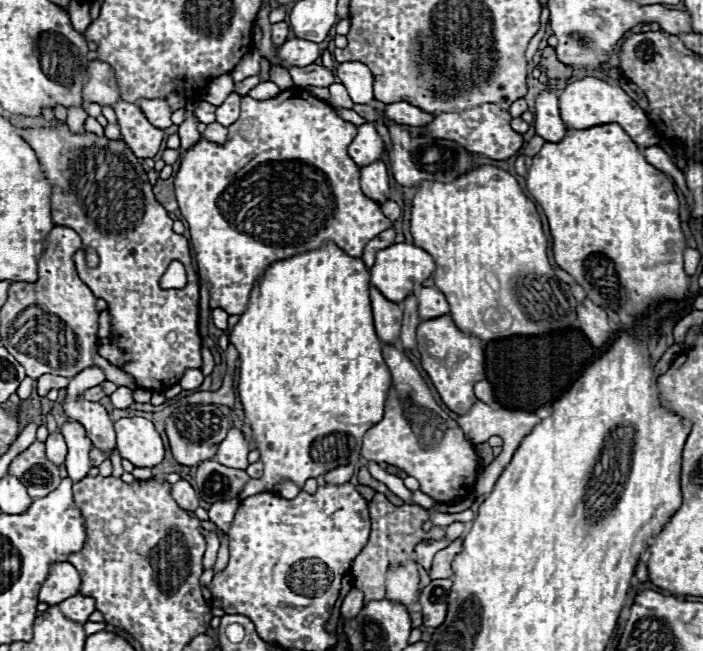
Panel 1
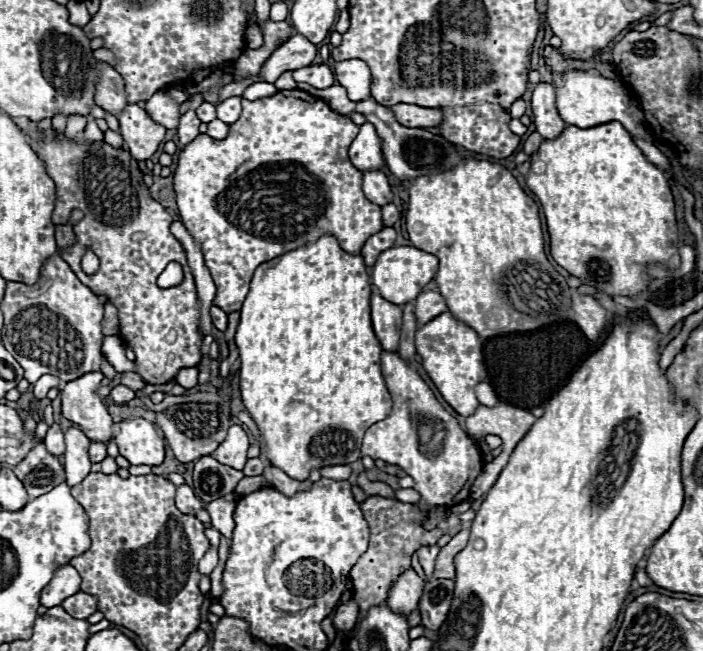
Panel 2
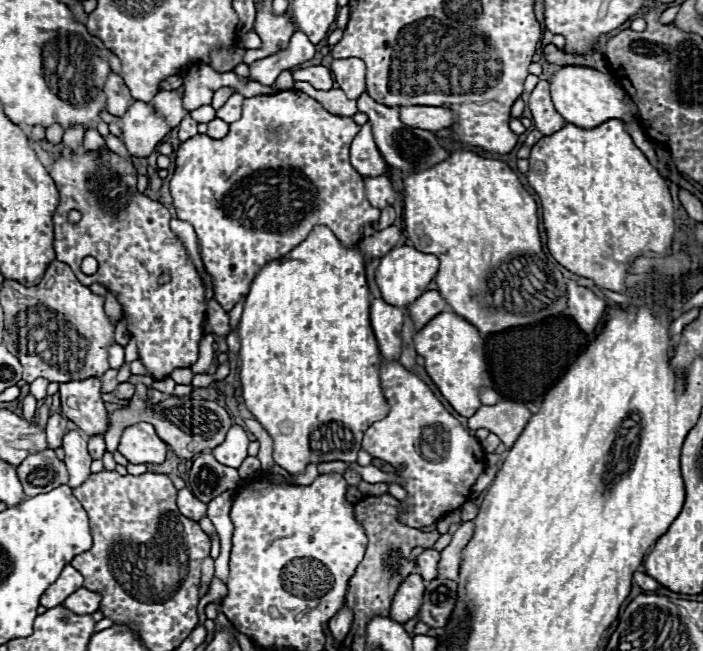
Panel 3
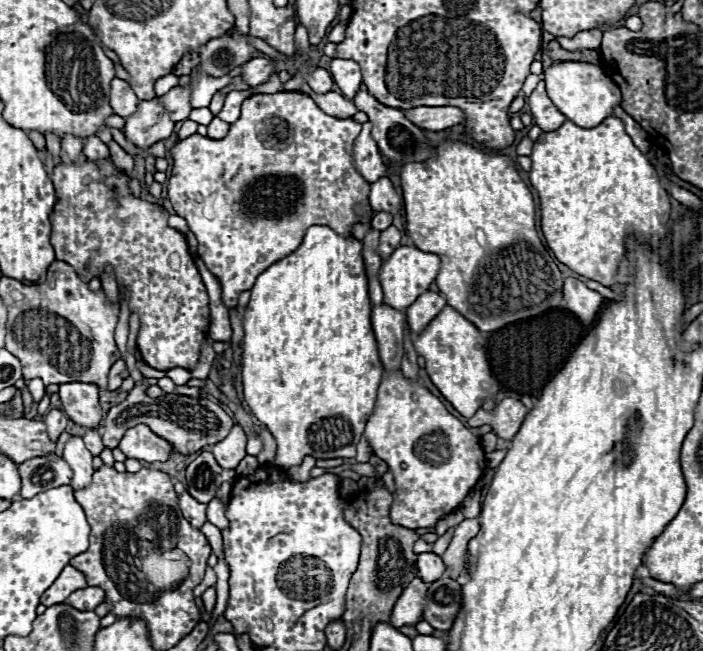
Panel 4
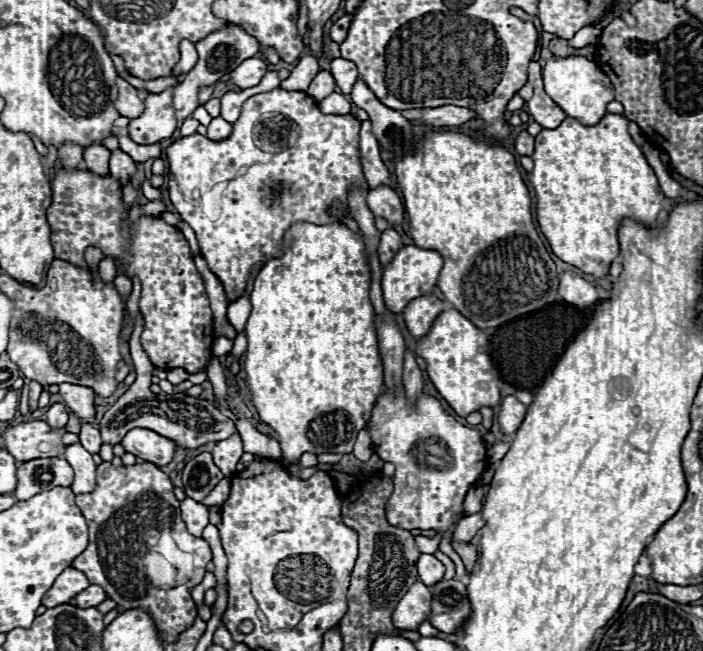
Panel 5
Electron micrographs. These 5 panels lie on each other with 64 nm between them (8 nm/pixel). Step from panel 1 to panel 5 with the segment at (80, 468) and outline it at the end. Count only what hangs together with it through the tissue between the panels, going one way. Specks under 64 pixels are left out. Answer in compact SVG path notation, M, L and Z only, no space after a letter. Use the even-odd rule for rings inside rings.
M72 444L66 446L64 458L74 468L74 484L70 486L74 494L90 494L90 490L96 486L96 464L92 460L92 454L80 444Z

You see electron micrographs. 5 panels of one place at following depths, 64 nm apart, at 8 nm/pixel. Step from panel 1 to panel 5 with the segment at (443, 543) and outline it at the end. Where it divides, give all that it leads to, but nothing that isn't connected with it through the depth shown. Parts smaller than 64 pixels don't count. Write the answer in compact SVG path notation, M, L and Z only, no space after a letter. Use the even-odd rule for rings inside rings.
M422 554L416 562L416 568L418 568L420 582L426 586L438 584L444 576L444 564L440 560L436 560L432 554Z

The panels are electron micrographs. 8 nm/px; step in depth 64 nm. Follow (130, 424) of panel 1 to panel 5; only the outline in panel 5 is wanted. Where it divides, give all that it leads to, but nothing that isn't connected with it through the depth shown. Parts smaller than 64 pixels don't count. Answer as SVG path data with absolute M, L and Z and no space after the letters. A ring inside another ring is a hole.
M132 428L124 440L122 446L126 452L132 452L134 456L142 458L144 462L152 462L156 466L164 466L172 462L176 452L176 442L170 438L162 438L160 434L146 430L146 428Z

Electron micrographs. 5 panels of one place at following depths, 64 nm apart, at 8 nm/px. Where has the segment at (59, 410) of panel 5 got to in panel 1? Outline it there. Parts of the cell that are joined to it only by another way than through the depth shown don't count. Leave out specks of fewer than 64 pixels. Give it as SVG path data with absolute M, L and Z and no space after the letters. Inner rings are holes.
M56 430L54 434L48 434L48 438L46 438L46 456L58 466L64 462L64 458L66 458L66 442L64 442L60 430Z

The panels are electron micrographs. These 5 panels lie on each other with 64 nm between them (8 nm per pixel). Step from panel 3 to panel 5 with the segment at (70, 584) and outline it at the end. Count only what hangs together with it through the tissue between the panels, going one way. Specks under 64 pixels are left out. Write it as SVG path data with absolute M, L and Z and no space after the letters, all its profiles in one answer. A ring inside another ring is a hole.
M66 568L54 582L54 586L44 594L42 604L46 608L54 608L60 604L68 604L76 594L80 594L82 590L86 590L90 586L88 578L74 568Z

